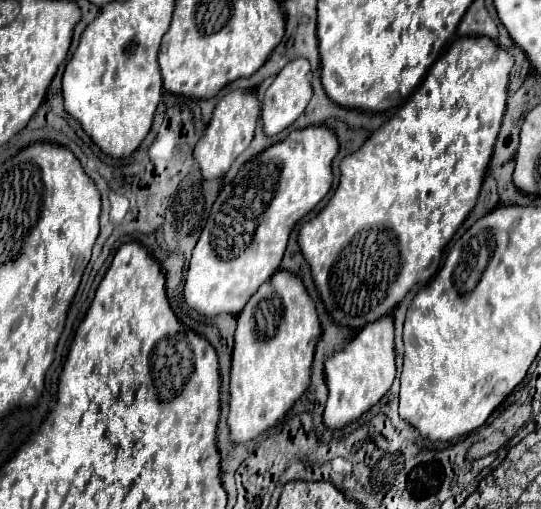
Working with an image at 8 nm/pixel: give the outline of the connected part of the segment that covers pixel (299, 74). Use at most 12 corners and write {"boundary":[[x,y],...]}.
{"boundary":[[309,61],[287,63],[261,105],[265,135],[293,125],[311,95]]}

